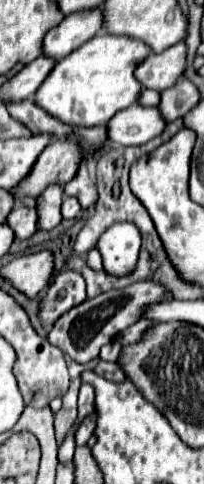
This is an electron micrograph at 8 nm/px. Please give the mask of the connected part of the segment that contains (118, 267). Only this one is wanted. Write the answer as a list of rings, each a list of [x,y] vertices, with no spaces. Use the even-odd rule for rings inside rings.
[[[115,222],[101,234],[97,248],[103,256],[105,272],[113,276],[127,276],[139,258],[141,232],[131,222]]]

